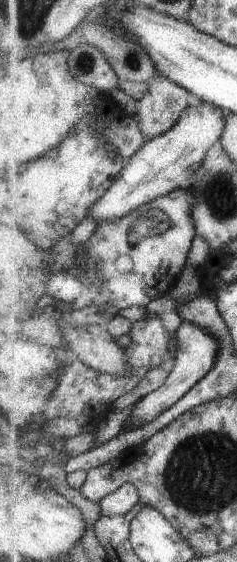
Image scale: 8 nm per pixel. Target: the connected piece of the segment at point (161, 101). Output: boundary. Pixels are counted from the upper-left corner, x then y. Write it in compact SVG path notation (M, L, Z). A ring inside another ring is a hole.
M159 73L137 105L143 136L150 141L176 125L190 105L190 92Z

